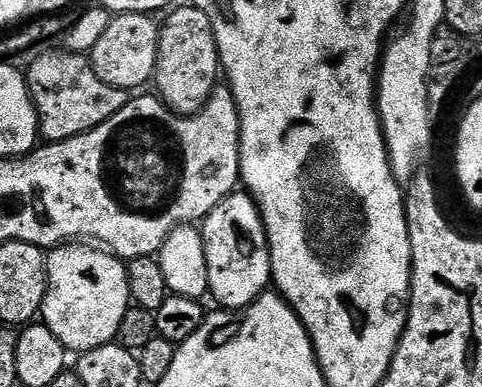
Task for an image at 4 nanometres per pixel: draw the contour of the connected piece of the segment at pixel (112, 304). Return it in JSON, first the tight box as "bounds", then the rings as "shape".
{"bounds":[40,241,131,353],"shape":[[[81,241],[62,243],[48,252],[45,260],[45,272],[49,282],[45,284],[45,300],[41,306],[40,318],[44,326],[59,337],[66,352],[80,353],[90,351],[114,342],[119,325],[131,306],[129,282],[125,273],[126,264],[116,255],[97,245],[86,245]]]}

